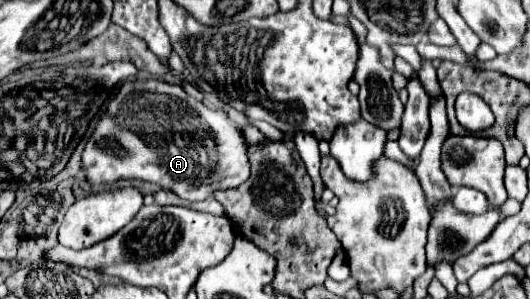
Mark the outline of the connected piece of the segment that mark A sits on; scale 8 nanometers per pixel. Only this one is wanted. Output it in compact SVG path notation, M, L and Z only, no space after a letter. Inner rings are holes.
M134 79L124 81L118 87L116 97L108 101L106 111L98 119L94 133L84 145L82 167L90 185L112 185L118 181L138 179L156 183L162 189L170 189L184 199L196 201L210 197L216 189L242 185L250 175L246 151L248 145L242 139L240 127L228 121L222 111L210 111L204 103L186 95L184 89L176 83L168 83L162 79Z

